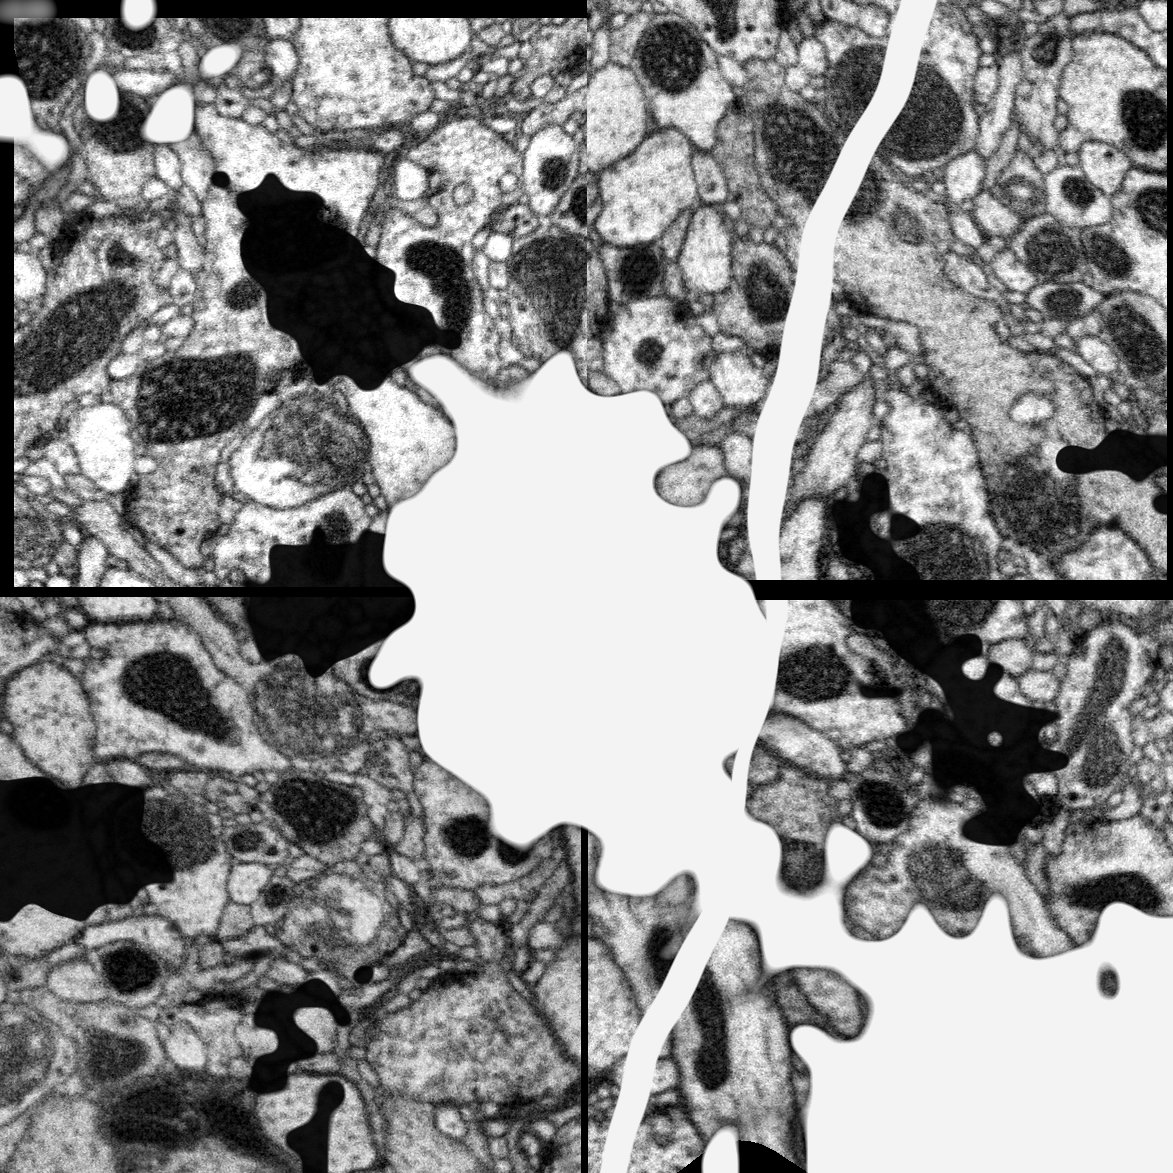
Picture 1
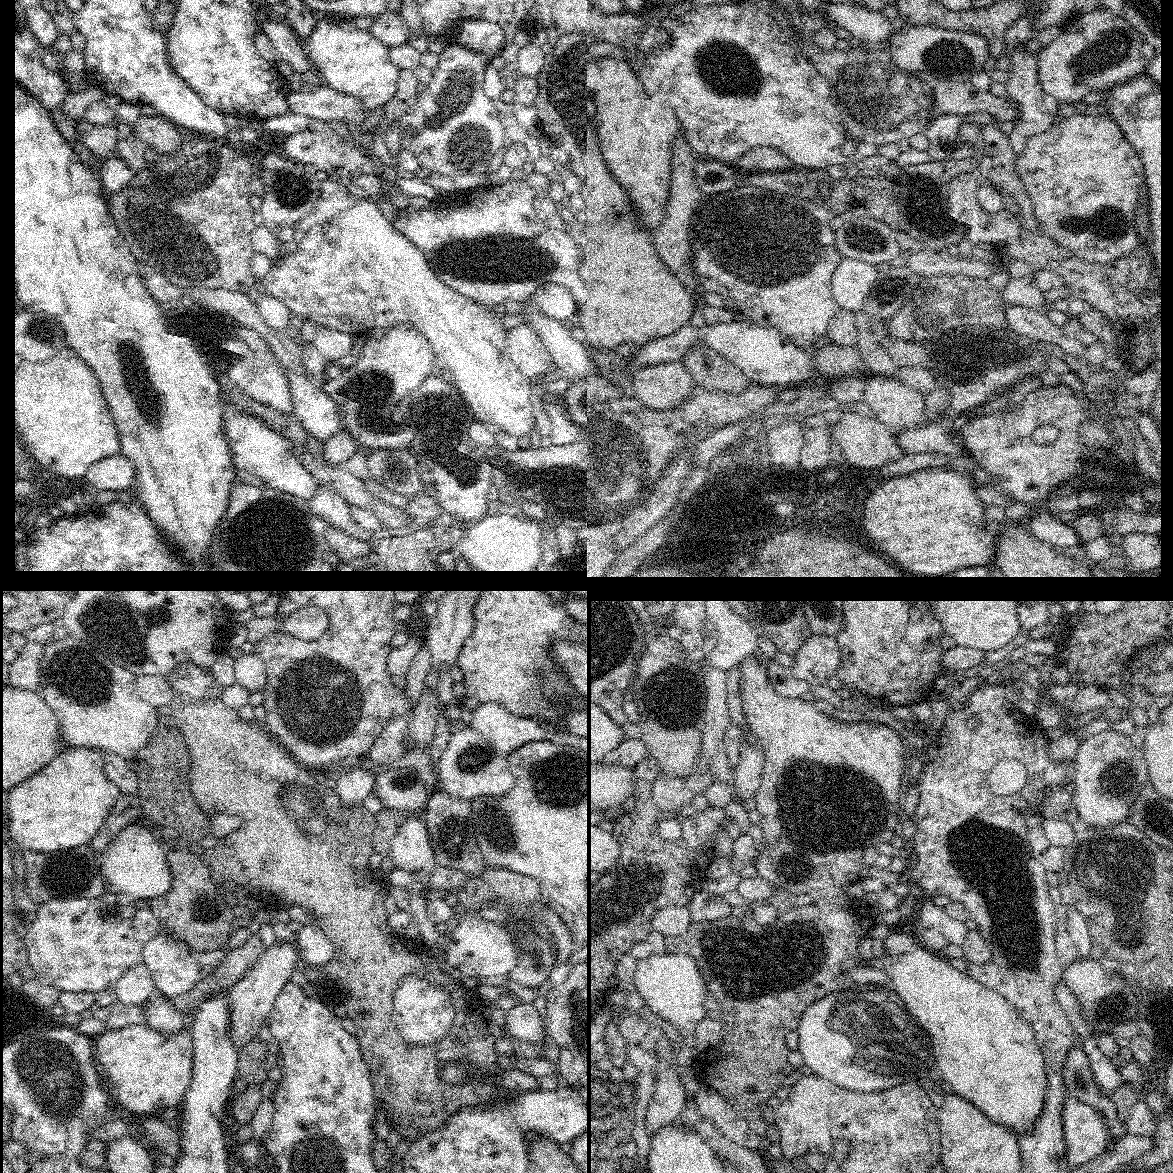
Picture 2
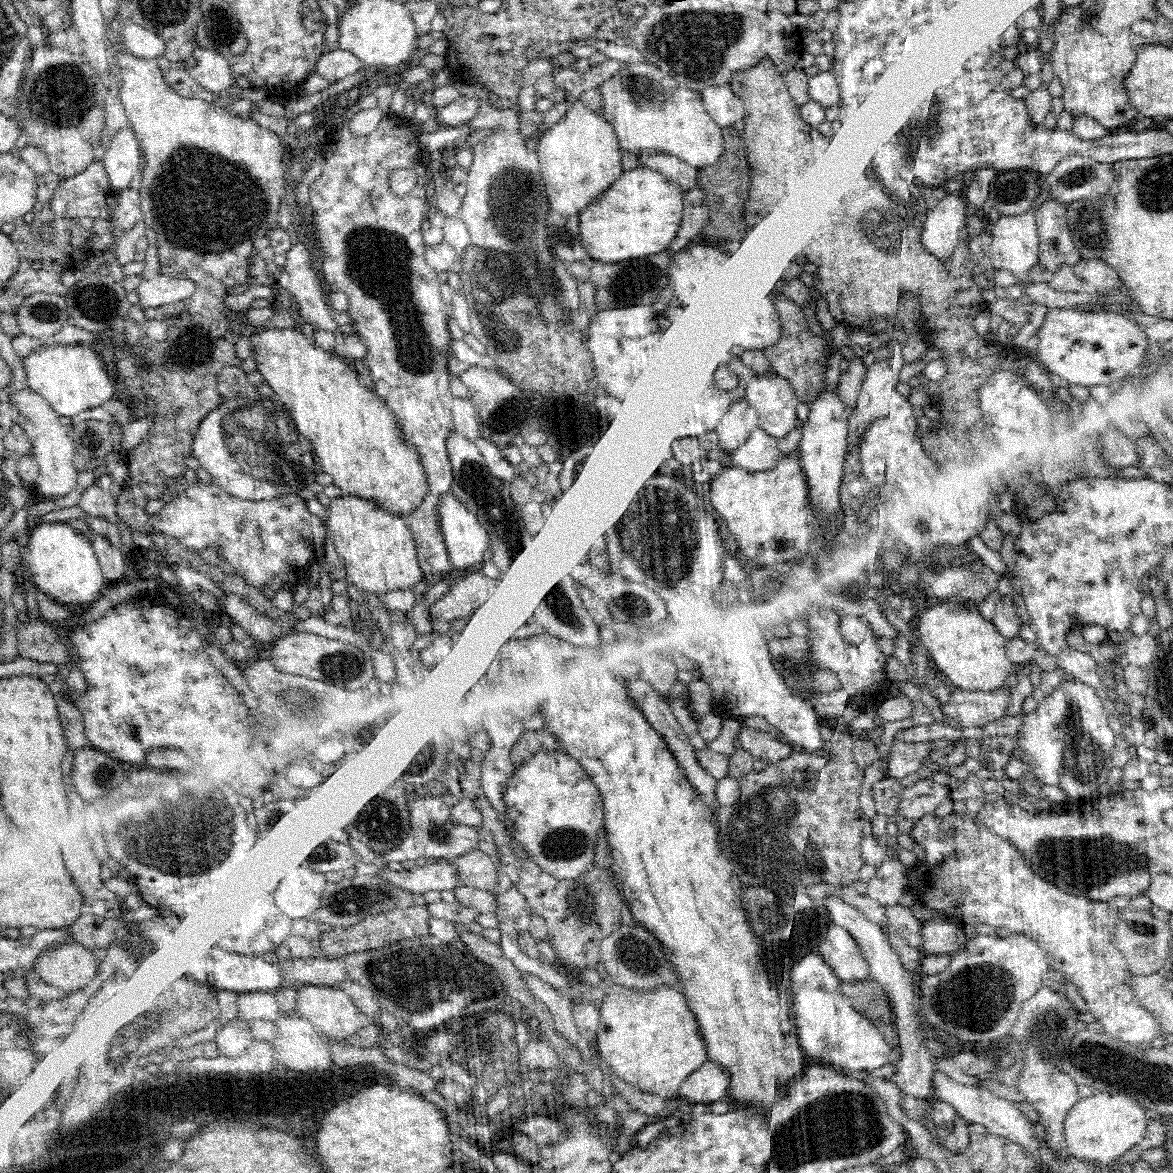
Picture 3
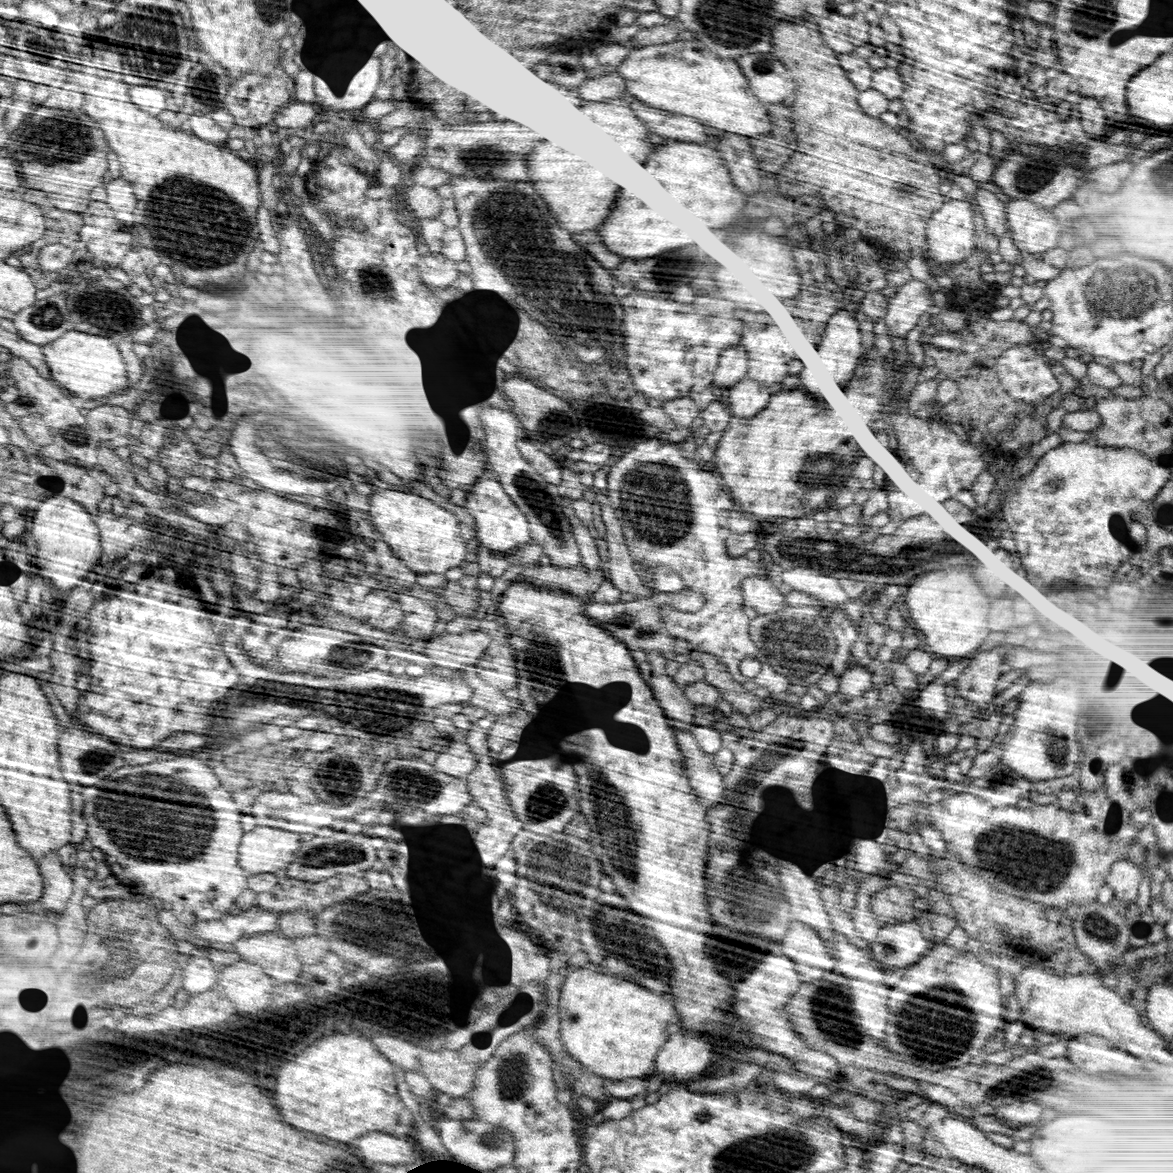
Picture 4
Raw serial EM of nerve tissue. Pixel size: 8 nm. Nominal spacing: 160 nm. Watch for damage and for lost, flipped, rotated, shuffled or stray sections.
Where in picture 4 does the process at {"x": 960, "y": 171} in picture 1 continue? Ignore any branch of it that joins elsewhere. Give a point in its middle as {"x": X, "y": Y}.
{"x": 950, "y": 230}

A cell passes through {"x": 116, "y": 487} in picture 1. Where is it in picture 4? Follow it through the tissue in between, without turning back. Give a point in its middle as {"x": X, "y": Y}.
{"x": 86, "y": 363}

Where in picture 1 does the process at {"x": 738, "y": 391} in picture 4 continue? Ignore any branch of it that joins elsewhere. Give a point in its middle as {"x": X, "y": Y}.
{"x": 740, "y": 460}

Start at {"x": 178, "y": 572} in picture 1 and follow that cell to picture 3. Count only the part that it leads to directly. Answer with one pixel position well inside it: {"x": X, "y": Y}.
{"x": 96, "y": 501}

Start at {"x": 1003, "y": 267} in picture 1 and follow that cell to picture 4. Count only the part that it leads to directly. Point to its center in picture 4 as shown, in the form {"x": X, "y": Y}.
{"x": 1036, "y": 231}

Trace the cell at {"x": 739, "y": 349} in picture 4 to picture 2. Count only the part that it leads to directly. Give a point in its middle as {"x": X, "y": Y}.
{"x": 135, "y": 989}

